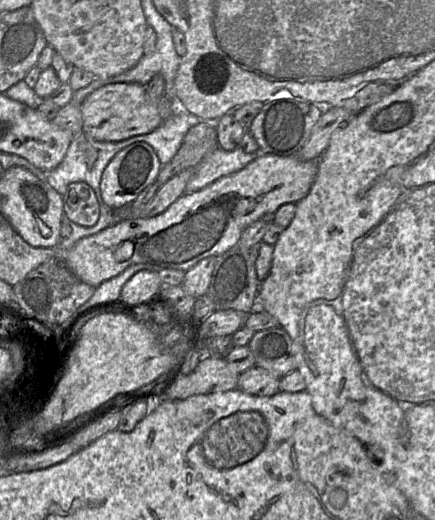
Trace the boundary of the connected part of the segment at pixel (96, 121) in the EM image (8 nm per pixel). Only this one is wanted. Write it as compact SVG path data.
M112 83L105 85L89 95L80 105L83 126L82 131L101 142L119 142L136 135L147 134L155 130L164 121L158 104L153 103L147 93L146 86L137 83Z

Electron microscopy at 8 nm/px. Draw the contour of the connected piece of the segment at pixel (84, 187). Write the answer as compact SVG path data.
M85 182L71 183L63 196L64 214L83 227L93 227L100 217L100 205L95 191Z

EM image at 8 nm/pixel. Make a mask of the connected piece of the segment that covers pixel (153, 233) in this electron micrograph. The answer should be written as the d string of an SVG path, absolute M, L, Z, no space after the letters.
M259 154L243 169L221 177L198 191L184 193L164 212L151 218L115 221L98 233L80 239L69 251L57 250L56 258L63 260L74 275L94 288L133 264L150 264L161 269L187 272L202 259L217 257L238 244L243 231L265 214L275 213L282 205L297 203L306 197L317 173L318 160L303 161L296 155Z

